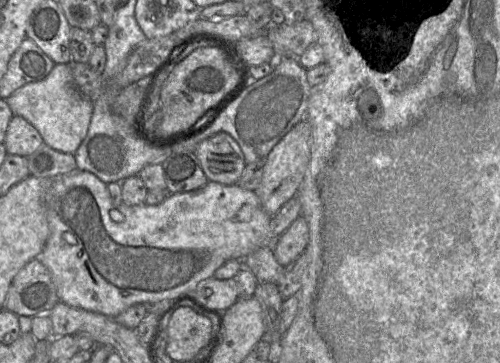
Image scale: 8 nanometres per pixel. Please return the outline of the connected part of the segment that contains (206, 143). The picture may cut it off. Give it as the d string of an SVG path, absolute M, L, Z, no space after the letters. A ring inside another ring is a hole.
M226 132L204 139L195 155L208 181L224 185L236 184L246 166L240 146Z

